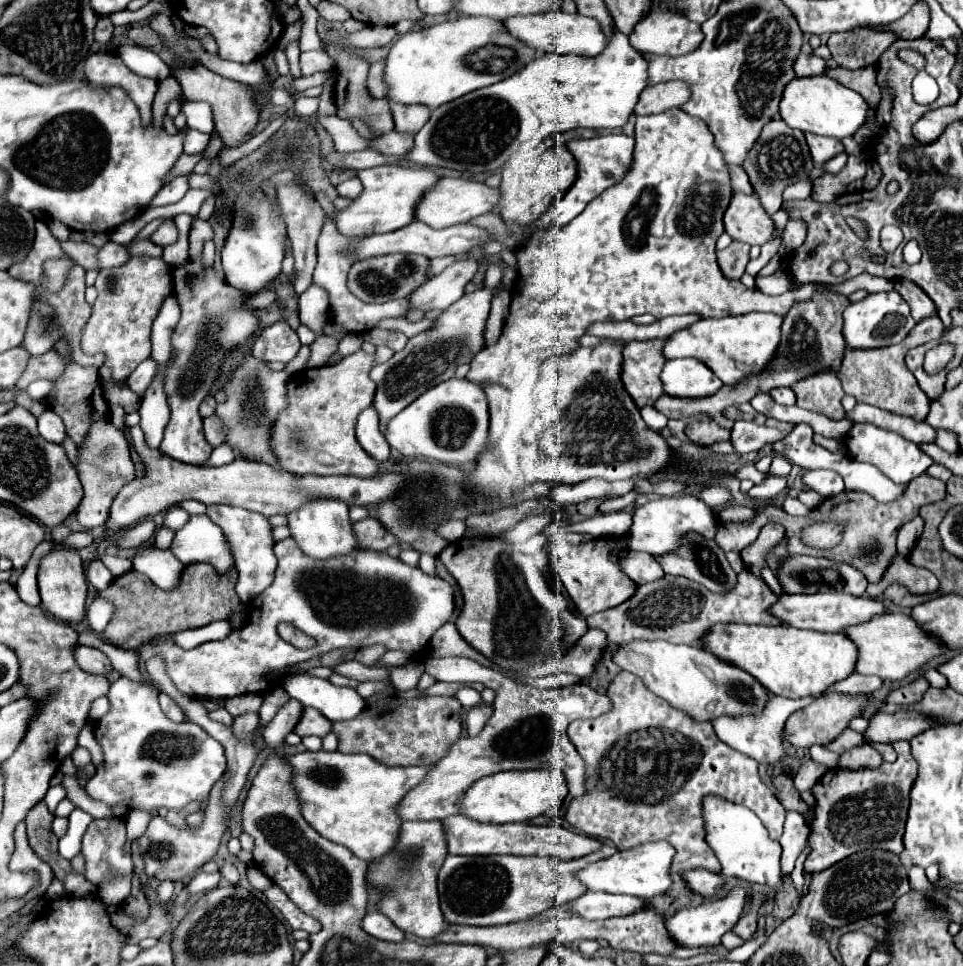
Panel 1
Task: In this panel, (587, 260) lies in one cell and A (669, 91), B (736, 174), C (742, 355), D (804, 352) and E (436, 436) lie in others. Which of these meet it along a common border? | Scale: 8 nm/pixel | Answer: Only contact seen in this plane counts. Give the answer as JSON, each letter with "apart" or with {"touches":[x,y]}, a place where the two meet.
{"A":{"touches":[657,113]},"B":{"touches":[729,176]},"C":{"touches":[742,314]},"D":{"touches":[813,296]},"E":{"touches":[474,382]}}

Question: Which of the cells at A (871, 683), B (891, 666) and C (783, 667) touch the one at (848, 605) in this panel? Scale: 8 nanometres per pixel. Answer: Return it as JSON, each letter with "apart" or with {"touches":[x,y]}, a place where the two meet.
{"A":"apart","B":{"touches":[864,621]},"C":{"touches":[810,629]}}

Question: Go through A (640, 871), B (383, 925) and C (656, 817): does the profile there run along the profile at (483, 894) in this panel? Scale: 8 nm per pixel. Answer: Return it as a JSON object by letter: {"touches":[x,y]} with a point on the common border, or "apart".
{"A":{"touches":[585,866]},"B":"apart","C":{"touches":[614,844]}}

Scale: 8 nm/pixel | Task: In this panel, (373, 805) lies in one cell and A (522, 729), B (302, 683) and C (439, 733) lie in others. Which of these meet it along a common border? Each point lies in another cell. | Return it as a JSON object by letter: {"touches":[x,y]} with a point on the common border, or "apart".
{"A":{"touches":[406,793]},"B":"apart","C":{"touches":[380,762]}}

